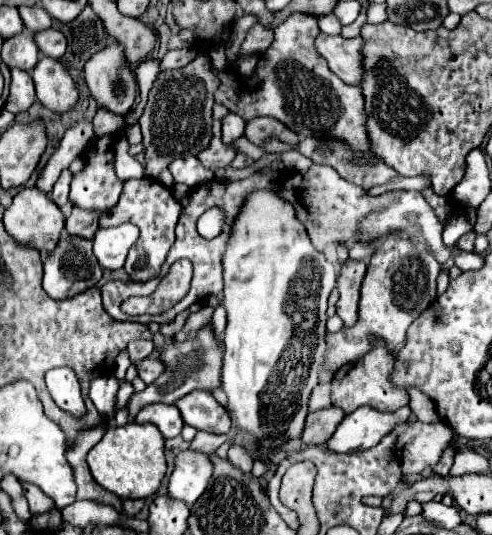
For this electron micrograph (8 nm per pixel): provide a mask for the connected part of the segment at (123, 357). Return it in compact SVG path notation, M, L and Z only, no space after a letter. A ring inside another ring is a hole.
M126 349L122 350L116 358L115 377L122 381L125 379L126 371L131 366L131 361Z

